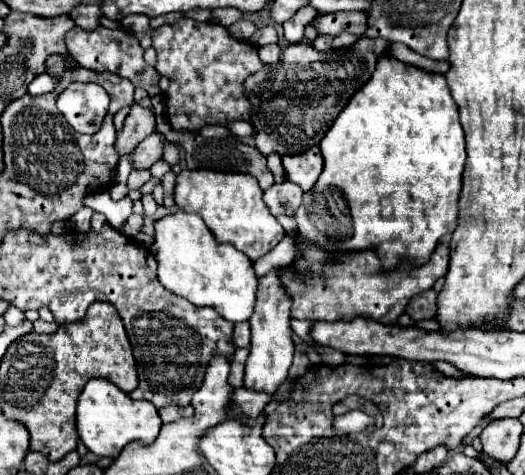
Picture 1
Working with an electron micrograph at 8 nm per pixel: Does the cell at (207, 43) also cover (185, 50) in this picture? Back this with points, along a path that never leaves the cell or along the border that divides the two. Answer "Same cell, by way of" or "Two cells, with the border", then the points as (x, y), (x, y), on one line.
Same cell, by way of (202, 41)

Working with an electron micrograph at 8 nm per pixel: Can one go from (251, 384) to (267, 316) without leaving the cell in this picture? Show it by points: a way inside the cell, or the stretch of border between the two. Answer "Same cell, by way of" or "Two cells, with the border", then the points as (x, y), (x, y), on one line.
Same cell, by way of (250, 383), (270, 330)

